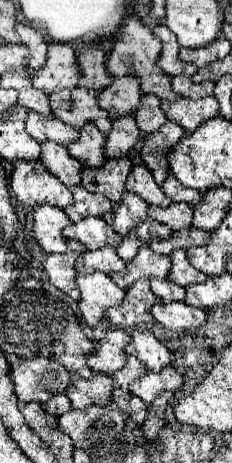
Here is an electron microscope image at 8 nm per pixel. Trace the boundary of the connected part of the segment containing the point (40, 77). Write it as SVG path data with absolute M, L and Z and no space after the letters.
M51 43L47 53L47 63L35 71L33 87L49 93L61 89L73 89L79 85L81 69L77 69L77 59L71 45Z

